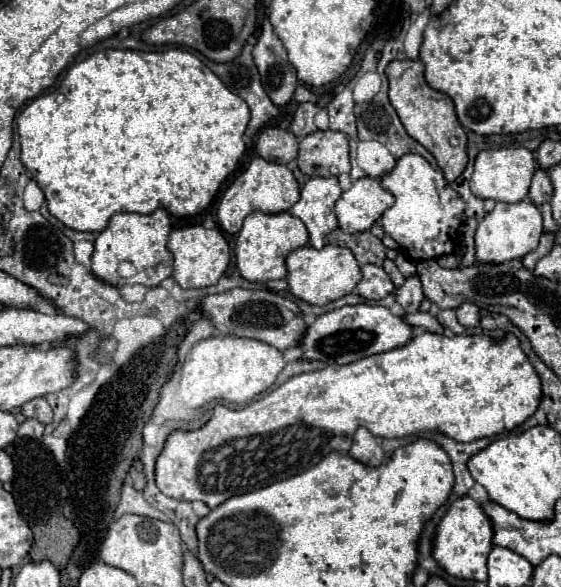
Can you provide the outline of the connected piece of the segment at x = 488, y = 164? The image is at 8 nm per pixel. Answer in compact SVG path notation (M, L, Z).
M524 147L486 149L486 151L480 151L476 161L474 161L474 173L470 179L470 189L478 199L518 203L518 201L526 199L534 171L536 171L534 155Z

